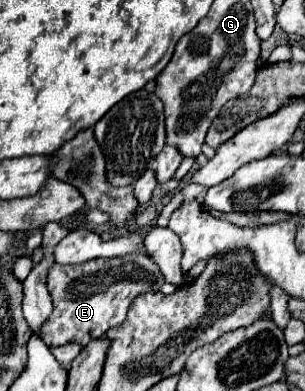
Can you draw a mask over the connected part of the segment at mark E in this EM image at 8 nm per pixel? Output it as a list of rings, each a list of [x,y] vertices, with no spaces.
[[[138,253],[136,257],[116,257],[114,261],[90,261],[88,265],[52,265],[46,277],[46,287],[54,301],[52,315],[42,325],[42,341],[46,345],[66,345],[68,341],[76,341],[80,345],[88,345],[92,339],[102,337],[108,329],[120,325],[126,317],[128,305],[132,305],[132,297],[138,297],[146,291],[160,291],[164,285],[164,277],[152,257],[144,257]]]

